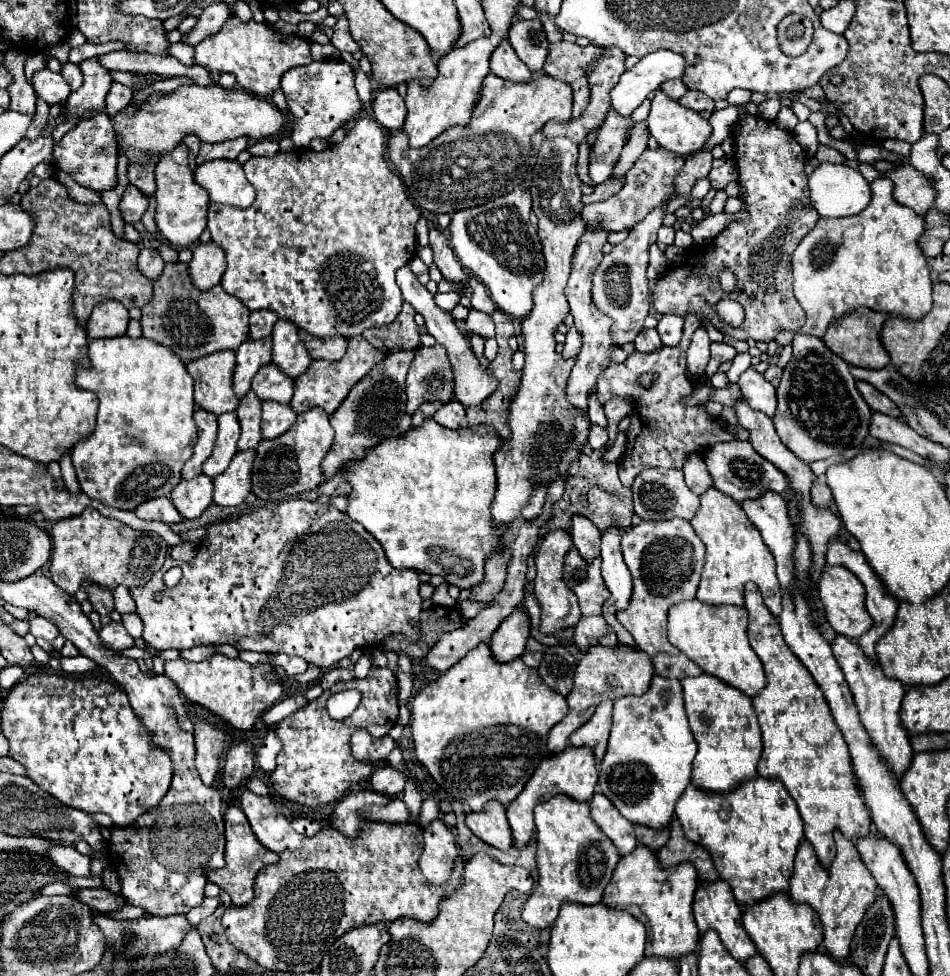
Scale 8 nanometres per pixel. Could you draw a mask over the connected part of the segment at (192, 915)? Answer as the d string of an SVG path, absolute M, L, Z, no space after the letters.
M204 898L204 902L202 902L200 906L192 908L192 910L186 914L188 920L190 920L190 924L192 924L192 926L198 926L200 920L208 918L208 916L218 908L218 904L220 904L220 898Z

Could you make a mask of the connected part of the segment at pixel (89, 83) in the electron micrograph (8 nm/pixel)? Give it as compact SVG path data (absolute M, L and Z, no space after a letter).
M98 58L84 60L80 64L84 84L76 92L72 92L64 106L64 122L68 120L80 120L86 112L102 112L104 110L104 98L110 88L110 72L98 64Z

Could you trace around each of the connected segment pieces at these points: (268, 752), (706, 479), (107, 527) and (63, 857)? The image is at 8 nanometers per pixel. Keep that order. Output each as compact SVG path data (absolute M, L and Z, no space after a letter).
M268 732L262 748L258 750L258 764L264 772L268 772L268 774L274 772L274 758L280 752L280 748L282 748L282 742L272 732Z
M688 456L688 460L682 466L682 472L686 476L686 484L694 494L702 494L712 486L712 478L708 476L706 464L700 456Z
M86 508L78 516L56 522L50 534L54 544L50 560L52 582L72 596L78 592L84 574L92 582L110 590L114 590L118 584L144 584L162 568L168 554L168 544L164 538L156 536L154 532L134 530L114 518L106 518L94 508Z
M52 844L50 856L58 864L58 868L62 868L64 872L72 876L90 876L90 858L80 854L74 846Z

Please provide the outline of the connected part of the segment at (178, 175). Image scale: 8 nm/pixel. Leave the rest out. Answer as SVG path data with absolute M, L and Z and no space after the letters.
M178 144L172 152L164 154L156 164L156 224L158 230L172 246L188 248L192 246L202 230L206 228L206 210L208 210L208 194L204 188L194 184L192 170L188 166L188 148Z

